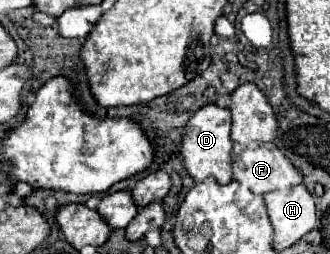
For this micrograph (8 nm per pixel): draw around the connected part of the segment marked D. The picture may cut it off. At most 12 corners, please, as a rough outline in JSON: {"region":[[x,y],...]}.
{"region":[[230,112],[188,120],[180,156],[194,182],[230,182]]}

